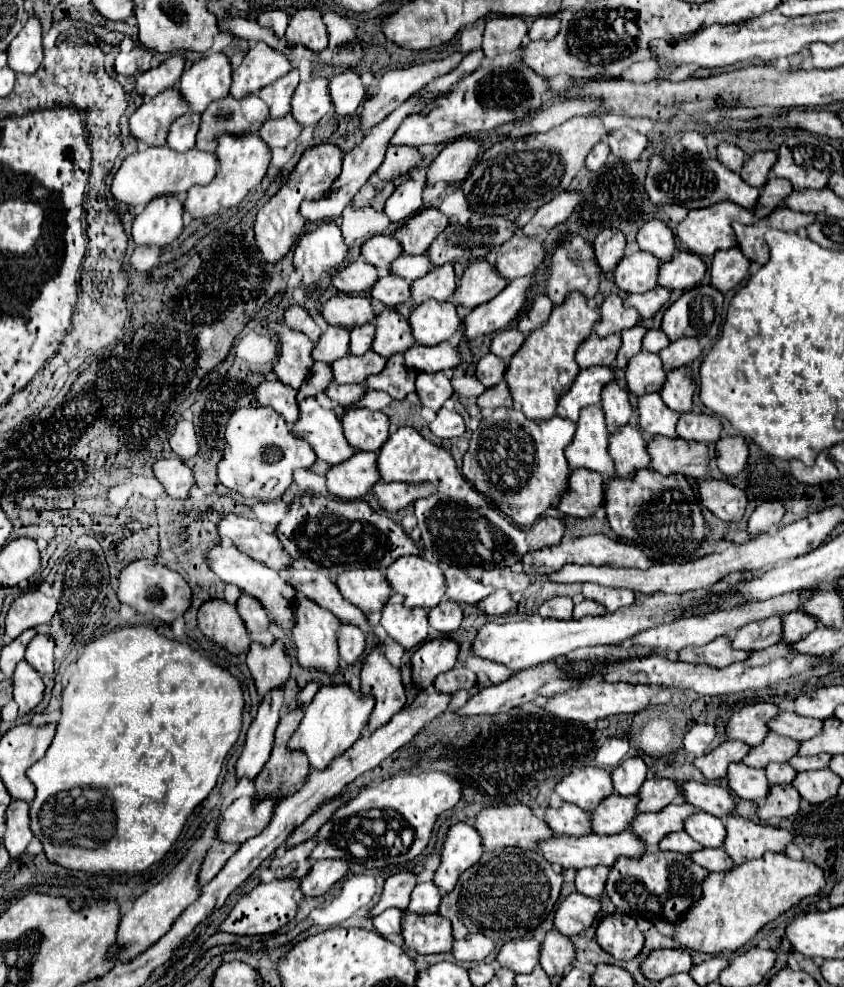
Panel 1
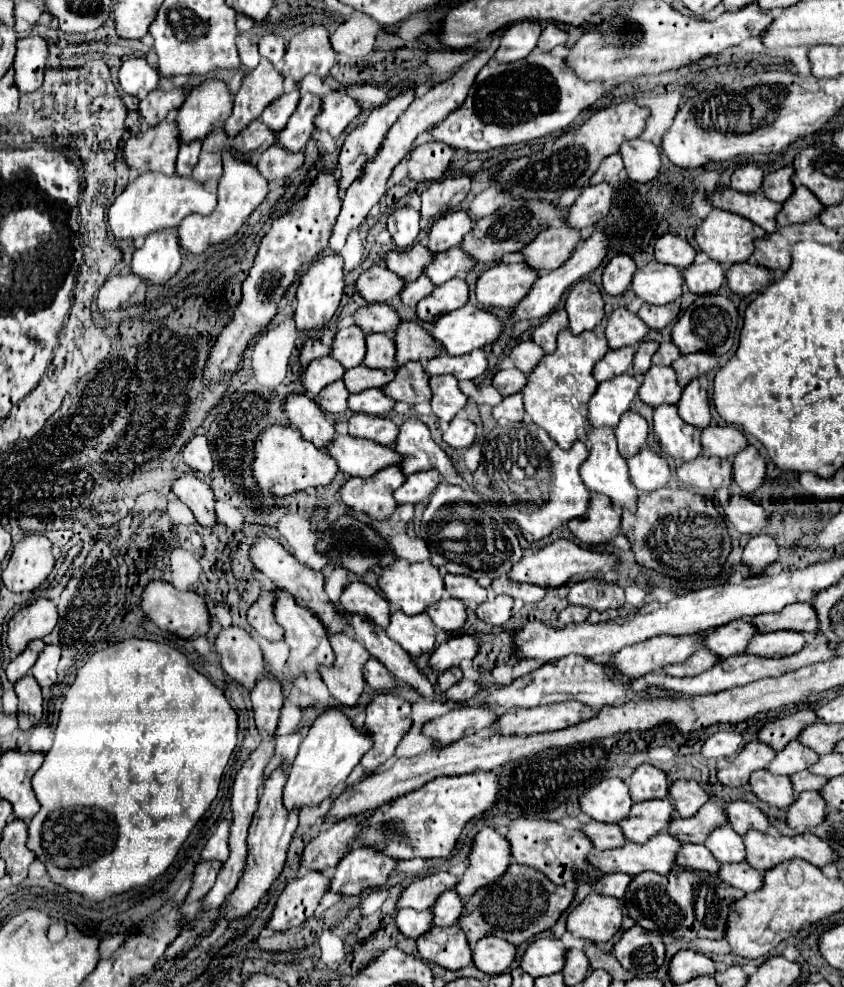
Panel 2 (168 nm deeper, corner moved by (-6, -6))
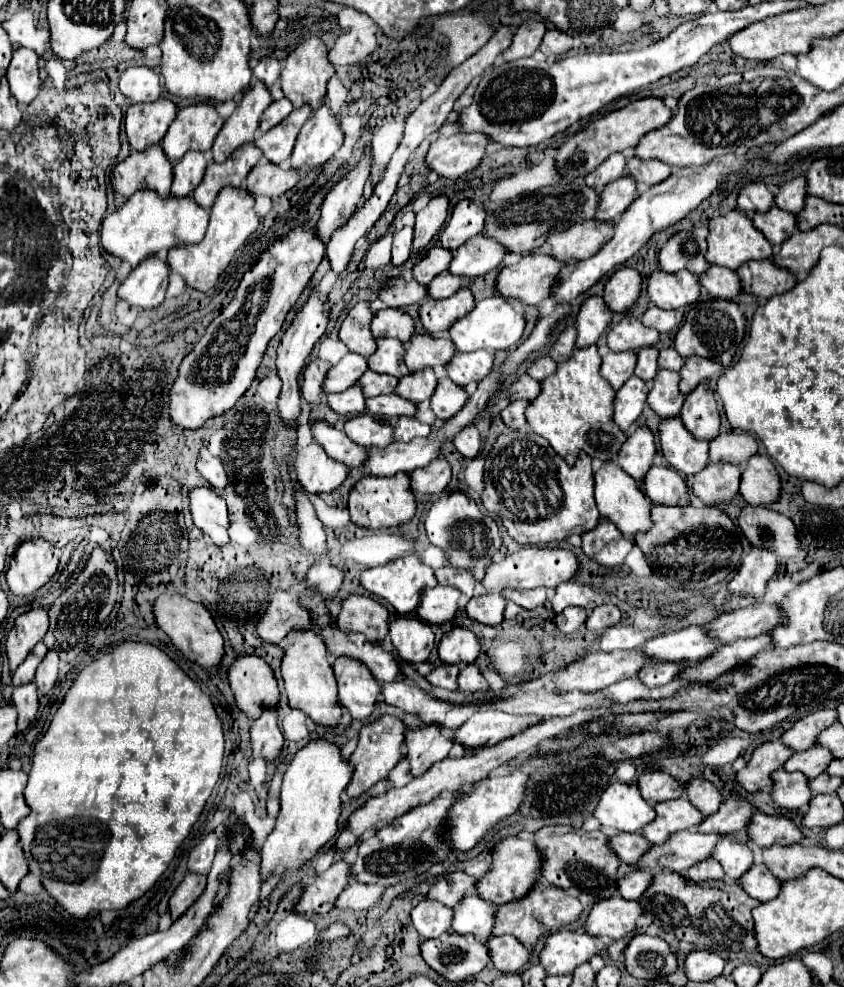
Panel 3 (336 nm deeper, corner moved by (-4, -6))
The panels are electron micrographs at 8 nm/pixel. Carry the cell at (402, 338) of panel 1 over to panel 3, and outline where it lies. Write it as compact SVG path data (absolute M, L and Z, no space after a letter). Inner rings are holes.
M416 334L410 344L406 344L406 366L410 372L418 372L424 368L446 366L456 348L450 338L432 338L430 334Z

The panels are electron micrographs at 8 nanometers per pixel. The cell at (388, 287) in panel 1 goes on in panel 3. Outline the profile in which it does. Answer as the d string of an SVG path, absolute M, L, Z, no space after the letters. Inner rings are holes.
M442 272L430 282L430 286L428 286L430 296L428 298L448 298L454 292L458 292L460 288L468 286L470 282L472 282L472 278L468 278L468 276L458 276L458 274L454 276L450 272Z

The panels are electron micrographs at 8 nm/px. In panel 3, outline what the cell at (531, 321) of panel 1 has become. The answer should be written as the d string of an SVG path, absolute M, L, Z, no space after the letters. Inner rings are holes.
M568 326L556 340L556 344L550 348L550 356L556 360L556 362L564 362L572 356L572 350L574 350L574 344L576 344L576 328L574 326Z

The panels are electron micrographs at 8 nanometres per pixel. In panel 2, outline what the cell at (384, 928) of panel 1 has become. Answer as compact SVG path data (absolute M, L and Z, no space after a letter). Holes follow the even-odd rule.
M412 908L398 910L396 928L406 938L418 938L422 932L432 928L432 912L418 912Z

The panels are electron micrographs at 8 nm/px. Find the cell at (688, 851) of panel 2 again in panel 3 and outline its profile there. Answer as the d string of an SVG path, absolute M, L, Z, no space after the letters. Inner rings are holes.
M710 858L694 864L694 868L688 870L688 876L694 882L704 882L704 880L722 880L724 872L722 872L722 866L714 858Z

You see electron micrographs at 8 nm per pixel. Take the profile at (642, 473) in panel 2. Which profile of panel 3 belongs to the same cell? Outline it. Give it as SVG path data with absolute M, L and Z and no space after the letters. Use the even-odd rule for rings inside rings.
M650 468L646 474L646 484L642 486L646 496L654 504L664 504L664 506L688 506L688 494L690 488L686 486L686 480L672 468Z

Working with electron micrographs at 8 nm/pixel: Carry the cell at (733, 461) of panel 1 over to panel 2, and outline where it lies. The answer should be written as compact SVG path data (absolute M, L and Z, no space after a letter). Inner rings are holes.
M746 446L734 456L732 478L744 494L752 494L764 480L766 464L754 446Z

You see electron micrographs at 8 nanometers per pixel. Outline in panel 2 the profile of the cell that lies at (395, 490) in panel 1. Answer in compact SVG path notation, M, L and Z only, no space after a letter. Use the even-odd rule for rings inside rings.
M436 470L416 472L406 478L406 482L394 492L394 498L398 504L420 504L422 500L430 498L430 494L440 484L440 474Z

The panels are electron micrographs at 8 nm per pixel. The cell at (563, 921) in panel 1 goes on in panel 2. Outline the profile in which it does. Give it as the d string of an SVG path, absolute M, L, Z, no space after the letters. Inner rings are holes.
M588 894L570 914L566 920L568 932L582 940L590 940L594 944L608 942L622 924L622 908L620 900Z

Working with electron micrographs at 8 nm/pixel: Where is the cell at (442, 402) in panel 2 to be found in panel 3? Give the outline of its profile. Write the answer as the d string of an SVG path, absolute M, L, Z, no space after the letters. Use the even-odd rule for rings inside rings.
M442 378L430 400L430 408L440 420L448 420L466 404L466 400L468 400L468 394L462 386L454 384L450 378Z

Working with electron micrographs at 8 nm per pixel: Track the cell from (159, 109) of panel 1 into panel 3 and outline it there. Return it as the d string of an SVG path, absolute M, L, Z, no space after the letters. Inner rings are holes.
M160 146L150 152L130 154L124 162L114 166L110 182L114 194L118 194L122 202L142 188L154 190L158 196L168 198L172 186L172 164L166 162Z

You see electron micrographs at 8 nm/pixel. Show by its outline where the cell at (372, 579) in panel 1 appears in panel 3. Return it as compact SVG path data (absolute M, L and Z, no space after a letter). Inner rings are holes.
M350 596L338 614L338 628L344 632L364 634L372 644L380 644L388 634L388 610L372 598Z

